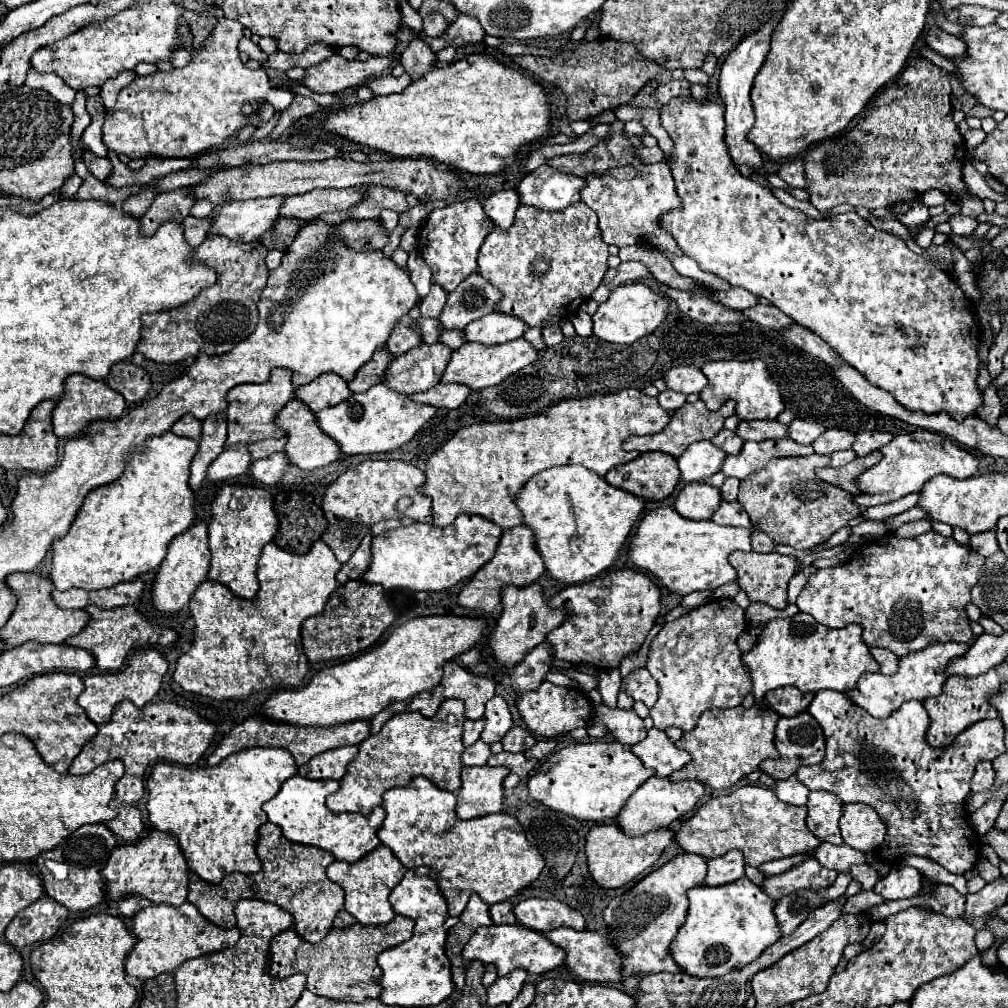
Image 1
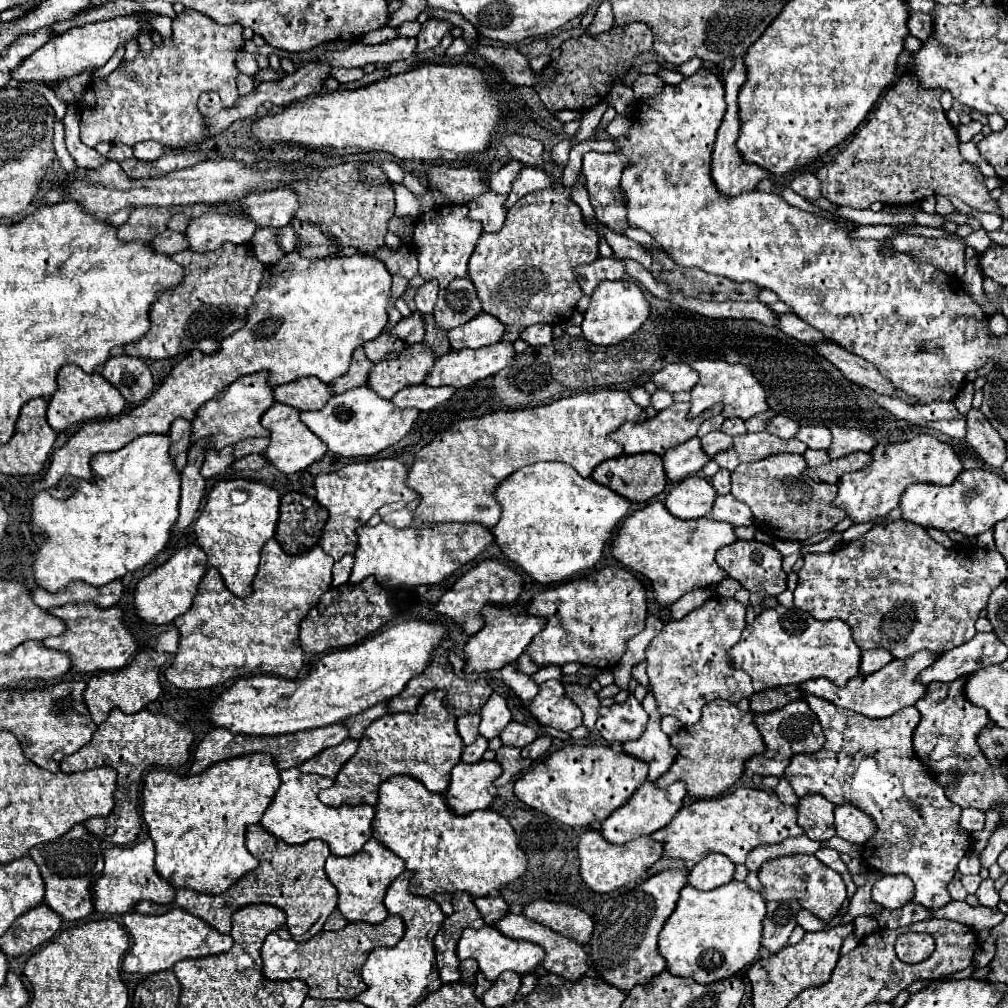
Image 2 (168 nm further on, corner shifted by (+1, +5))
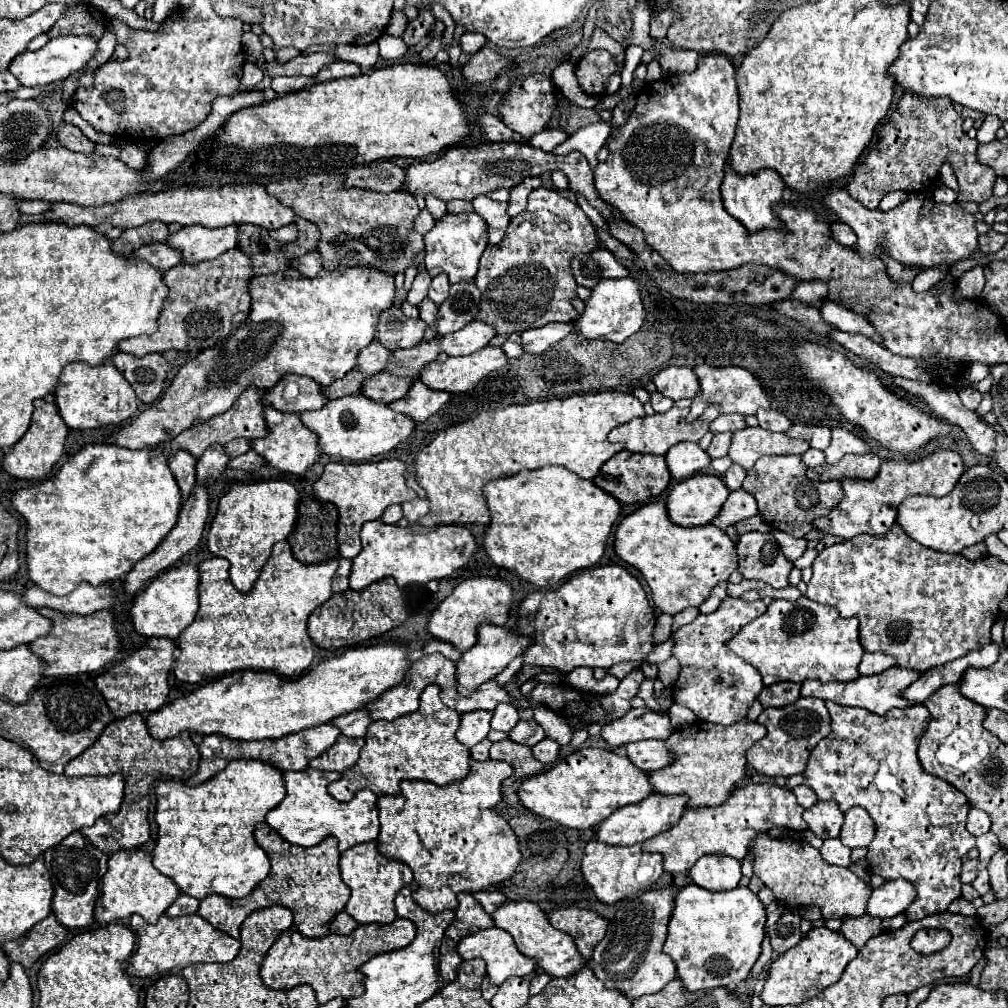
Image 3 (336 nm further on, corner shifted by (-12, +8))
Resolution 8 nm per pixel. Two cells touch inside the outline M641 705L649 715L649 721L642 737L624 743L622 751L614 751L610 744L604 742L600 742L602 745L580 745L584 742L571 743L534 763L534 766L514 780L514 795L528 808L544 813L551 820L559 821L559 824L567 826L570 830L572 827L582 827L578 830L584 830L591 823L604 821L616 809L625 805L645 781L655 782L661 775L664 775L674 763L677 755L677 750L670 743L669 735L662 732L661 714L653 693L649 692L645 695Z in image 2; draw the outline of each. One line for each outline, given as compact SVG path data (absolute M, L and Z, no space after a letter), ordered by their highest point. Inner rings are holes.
M653 693L645 695L641 705L649 715L645 733L635 741L624 743L622 751L646 763L649 768L649 781L655 782L666 773L667 769L670 769L677 750L671 745L669 735L662 732L661 714Z
M584 742L571 743L545 756L514 780L513 786L514 795L528 808L544 813L570 830L572 827L584 830L591 823L604 821L649 780L649 768L639 759L614 751L604 742L600 742L602 745L581 743Z

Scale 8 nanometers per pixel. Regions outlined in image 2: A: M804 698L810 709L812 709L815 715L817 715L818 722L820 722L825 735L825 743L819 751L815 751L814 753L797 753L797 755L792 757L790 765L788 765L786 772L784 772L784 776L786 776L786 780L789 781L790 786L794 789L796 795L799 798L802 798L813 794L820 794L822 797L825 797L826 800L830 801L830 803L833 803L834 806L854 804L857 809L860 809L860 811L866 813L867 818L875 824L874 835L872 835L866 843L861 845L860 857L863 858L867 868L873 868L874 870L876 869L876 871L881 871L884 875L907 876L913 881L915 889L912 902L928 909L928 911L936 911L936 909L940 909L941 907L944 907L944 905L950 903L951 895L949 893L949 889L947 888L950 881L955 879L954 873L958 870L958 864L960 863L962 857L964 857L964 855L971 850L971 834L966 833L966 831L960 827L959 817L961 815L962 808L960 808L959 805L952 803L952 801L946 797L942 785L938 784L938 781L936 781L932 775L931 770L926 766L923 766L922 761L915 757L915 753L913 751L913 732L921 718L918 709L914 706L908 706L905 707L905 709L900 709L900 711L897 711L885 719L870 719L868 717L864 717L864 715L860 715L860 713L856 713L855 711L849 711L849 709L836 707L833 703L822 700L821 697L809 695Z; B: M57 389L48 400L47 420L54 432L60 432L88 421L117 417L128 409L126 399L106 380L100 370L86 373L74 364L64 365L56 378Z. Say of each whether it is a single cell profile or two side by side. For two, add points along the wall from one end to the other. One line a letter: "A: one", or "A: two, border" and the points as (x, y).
A: one
B: one

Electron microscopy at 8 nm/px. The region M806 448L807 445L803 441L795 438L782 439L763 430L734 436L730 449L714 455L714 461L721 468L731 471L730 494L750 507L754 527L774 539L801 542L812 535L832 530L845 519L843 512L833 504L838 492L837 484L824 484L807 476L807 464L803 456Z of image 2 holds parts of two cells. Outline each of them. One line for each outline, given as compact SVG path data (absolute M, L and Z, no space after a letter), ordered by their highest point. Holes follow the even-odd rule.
M765 430L747 432L734 436L730 449L716 453L714 461L721 468L734 471L741 463L760 461L760 459L766 459L770 455L781 453L803 455L806 448L806 443L795 438L782 439L767 433Z
M789 453L741 463L731 471L730 494L750 507L753 525L758 531L774 539L801 542L812 535L832 530L845 519L843 512L833 504L838 492L837 484L813 481L806 470L804 456Z

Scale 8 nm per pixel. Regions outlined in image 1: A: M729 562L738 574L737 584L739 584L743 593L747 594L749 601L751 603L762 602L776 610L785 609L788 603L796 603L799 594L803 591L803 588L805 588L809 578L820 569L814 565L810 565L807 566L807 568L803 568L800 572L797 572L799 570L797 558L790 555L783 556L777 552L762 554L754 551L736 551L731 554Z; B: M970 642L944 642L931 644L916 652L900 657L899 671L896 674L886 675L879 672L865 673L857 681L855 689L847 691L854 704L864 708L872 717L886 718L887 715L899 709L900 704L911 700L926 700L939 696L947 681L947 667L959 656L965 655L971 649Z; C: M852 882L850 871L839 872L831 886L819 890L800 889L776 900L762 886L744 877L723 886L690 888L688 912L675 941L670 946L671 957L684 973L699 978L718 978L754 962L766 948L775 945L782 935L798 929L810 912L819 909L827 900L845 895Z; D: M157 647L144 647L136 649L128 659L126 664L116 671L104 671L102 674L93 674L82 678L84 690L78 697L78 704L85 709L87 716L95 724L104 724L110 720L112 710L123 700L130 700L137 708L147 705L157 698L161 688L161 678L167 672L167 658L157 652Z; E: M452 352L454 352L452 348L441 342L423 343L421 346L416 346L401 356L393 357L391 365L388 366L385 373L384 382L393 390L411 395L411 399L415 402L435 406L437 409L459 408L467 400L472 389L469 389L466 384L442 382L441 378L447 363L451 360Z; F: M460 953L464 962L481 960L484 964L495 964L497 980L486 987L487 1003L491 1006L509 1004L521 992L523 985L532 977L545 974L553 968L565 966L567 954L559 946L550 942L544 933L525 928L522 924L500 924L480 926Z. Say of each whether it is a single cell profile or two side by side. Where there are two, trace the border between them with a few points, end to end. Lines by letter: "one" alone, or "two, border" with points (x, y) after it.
A: two, border (797, 572), (788, 581), (788, 602)
B: one
C: two, border (776, 901), (773, 908), (774, 916), (778, 921), (782, 934)
D: one
E: two, border (441, 381), (429, 389), (416, 391), (411, 395)
F: two, border (532, 976), (523, 968), (518, 967), (498, 977)

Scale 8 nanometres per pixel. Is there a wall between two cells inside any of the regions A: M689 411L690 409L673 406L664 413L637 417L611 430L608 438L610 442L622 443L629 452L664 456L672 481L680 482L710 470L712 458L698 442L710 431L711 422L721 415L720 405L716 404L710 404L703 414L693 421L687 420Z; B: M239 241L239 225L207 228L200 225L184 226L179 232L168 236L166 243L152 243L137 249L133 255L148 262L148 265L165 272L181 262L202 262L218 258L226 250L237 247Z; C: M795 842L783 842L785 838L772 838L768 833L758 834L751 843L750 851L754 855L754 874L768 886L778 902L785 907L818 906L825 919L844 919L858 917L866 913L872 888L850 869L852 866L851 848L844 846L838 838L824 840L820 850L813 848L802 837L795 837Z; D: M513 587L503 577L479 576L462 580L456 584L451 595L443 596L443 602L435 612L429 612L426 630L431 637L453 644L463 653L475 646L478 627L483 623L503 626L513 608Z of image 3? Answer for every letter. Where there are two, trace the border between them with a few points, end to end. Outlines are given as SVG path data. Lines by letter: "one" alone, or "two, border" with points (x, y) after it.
A: two, border (697, 443), (687, 440), (677, 442), (664, 456)
B: two, border (166, 244), (175, 247), (181, 253), (182, 261)
C: two, border (820, 850), (819, 852), (824, 861), (833, 865), (839, 863), (849, 867)
D: one

